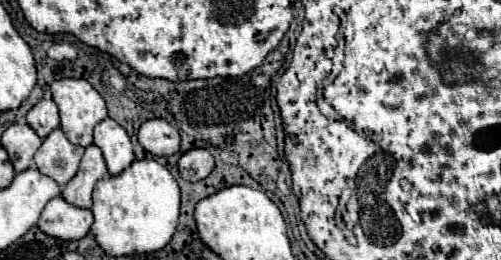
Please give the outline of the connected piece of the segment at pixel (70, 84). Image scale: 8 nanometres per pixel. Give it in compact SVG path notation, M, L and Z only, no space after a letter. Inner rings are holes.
M63 78L51 84L51 94L59 108L61 130L69 142L89 146L95 124L107 118L107 106L99 92L87 80Z

